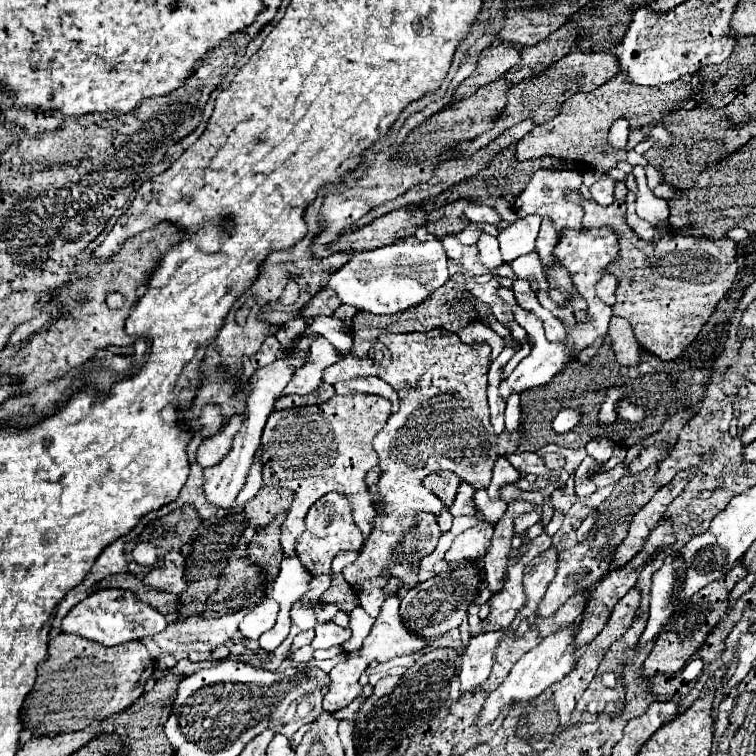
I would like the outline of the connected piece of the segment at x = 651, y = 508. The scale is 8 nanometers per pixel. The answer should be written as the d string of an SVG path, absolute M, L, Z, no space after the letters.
M681 471L673 477L671 483L663 485L655 497L651 497L649 503L645 503L645 507L635 515L635 519L629 525L627 537L623 539L623 543L617 547L615 557L611 561L611 569L617 569L621 565L625 565L637 551L641 551L649 531L653 531L653 527L657 527L657 523L661 521L667 505L683 491L683 487L687 485L687 481L691 479L691 471Z

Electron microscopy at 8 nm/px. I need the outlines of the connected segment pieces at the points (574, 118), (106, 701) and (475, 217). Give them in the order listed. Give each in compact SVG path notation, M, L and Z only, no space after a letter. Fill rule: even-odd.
M617 73L609 83L597 87L595 91L577 93L569 97L553 119L549 119L543 125L533 127L523 139L517 141L515 159L529 161L529 159L541 159L545 155L551 155L551 157L559 157L565 161L585 161L593 165L595 169L599 169L601 173L605 173L609 167L615 167L617 161L623 161L625 153L639 143L639 127L651 125L651 123L657 125L663 119L663 115L669 113L679 103L679 97L687 95L687 85L693 85L691 75L675 83L667 83L659 87L639 87L639 85L627 83L627 79L621 73ZM619 117L629 119L633 127L633 133L629 135L631 141L627 149L623 151L613 149L607 143L607 131L611 123Z
M59 633L57 637L49 641L49 659L37 667L35 687L25 697L25 703L21 707L23 729L31 729L37 735L83 731L93 721L103 721L127 709L129 705L133 705L143 695L143 685L153 675L153 669L155 669L155 663L149 657L149 651L141 641L127 641L115 647L105 647L81 635Z
M471 203L465 207L465 217L471 219L471 221L479 221L479 223L493 223L497 225L501 219L499 215L495 213L495 209L491 207L483 207L483 205L477 205L477 203Z

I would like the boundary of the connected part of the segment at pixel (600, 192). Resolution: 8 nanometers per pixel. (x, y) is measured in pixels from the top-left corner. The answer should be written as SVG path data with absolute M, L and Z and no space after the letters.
M605 175L595 185L589 187L589 193L599 205L609 205L613 201L613 187L615 187L615 179Z

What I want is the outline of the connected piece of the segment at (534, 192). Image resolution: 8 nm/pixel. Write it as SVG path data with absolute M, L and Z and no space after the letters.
M539 169L533 173L531 181L527 183L527 187L515 197L513 209L517 215L527 215L527 213L539 213L541 217L549 217L553 221L555 231L561 235L565 229L575 229L581 231L581 219L583 219L583 211L579 205L573 205L569 201L563 199L563 191L565 189L579 189L583 184L582 173L578 170L551 170Z

